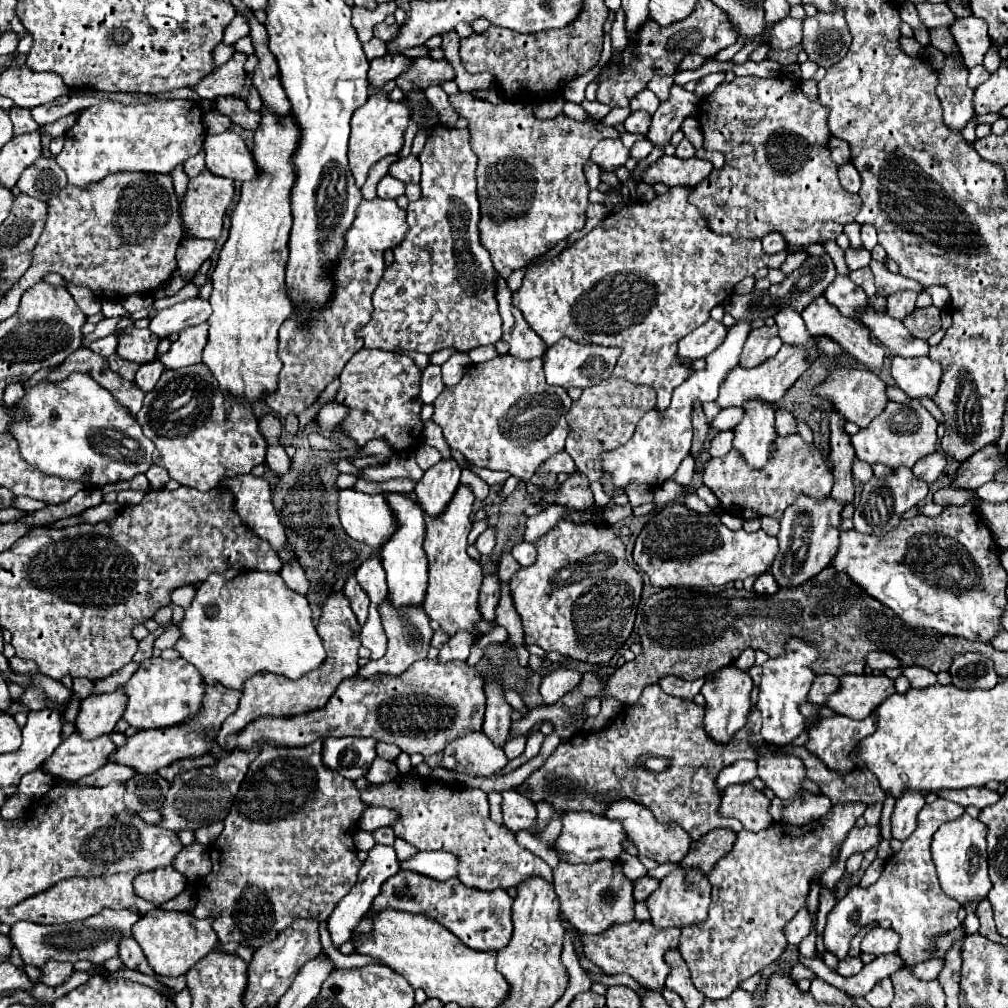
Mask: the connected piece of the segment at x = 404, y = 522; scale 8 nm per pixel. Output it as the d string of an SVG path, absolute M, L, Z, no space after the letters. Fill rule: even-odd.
M385 493L383 495L397 521L399 527L395 535L383 545L381 549L381 559L383 559L383 569L387 571L387 585L389 585L389 601L399 609L405 605L421 605L425 599L425 589L427 589L427 557L423 551L423 535L425 535L425 521L423 521L423 511L407 499L407 495L399 493Z

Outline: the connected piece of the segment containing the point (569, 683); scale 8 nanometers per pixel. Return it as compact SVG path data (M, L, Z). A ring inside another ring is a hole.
M565 667L555 669L549 675L545 675L541 679L541 687L539 687L545 703L551 705L557 699L561 699L563 695L577 689L579 683L581 683L581 677L583 677L583 673L579 673L575 669L565 669Z

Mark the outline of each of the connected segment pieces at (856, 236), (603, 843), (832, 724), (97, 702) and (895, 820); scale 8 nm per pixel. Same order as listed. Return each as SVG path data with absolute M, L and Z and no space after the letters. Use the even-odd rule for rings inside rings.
M849 223L847 227L844 227L844 233L849 237L850 247L860 247L862 246L861 238L860 238L860 229L861 225L859 223Z
M565 811L561 817L561 835L553 843L553 851L559 853L561 861L567 863L595 863L601 859L617 861L617 857L623 853L621 843L625 841L625 831L621 823L611 821L603 815L593 813L577 813L577 811Z
M873 713L863 721L843 715L821 719L809 729L809 741L805 743L805 749L821 759L831 771L845 775L853 771L853 763L849 763L849 751L853 751L861 739L871 735L875 725L877 715Z
M123 689L105 695L91 695L81 701L81 711L75 719L75 731L85 739L97 739L113 733L115 723L125 711Z
M905 791L901 799L895 799L895 811L891 815L891 835L893 839L905 841L915 831L917 813L925 805L925 795L917 795L917 791Z

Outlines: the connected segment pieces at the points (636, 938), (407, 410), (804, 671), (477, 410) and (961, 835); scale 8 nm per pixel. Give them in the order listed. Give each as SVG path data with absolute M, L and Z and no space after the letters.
M623 923L623 925L613 925L605 933L597 935L580 934L580 939L584 944L584 953L593 963L597 963L605 973L617 975L617 973L627 973L631 975L637 983L641 983L647 989L663 991L665 979L671 971L671 967L663 961L663 955L667 949L677 947L679 943L679 929L669 927L669 929L657 929L653 923Z
M363 347L345 365L339 381L341 387L335 399L349 407L349 419L345 419L345 435L351 437L357 447L363 447L371 439L385 439L397 453L405 453L419 443L423 429L423 403L419 399L421 369L411 357Z
M793 637L787 641L785 655L777 659L769 659L763 665L763 677L761 677L759 701L757 701L757 707L763 715L763 727L761 727L763 741L789 745L803 731L805 717L799 713L799 705L807 701L807 693L815 679L815 673L811 671L813 661L817 661L817 645Z
M499 355L491 361L475 363L455 387L443 389L443 393L435 399L433 405L433 421L443 429L443 437L451 449L459 451L477 467L485 467L491 471L507 471L521 481L529 481L547 457L563 451L565 439L569 435L565 415L571 407L571 399L565 389L547 385L541 359L521 361L511 355Z
M963 813L959 819L943 823L933 835L931 857L939 875L941 889L947 897L955 899L959 905L969 905L973 901L981 901L991 891L991 881L987 875L987 851L985 851L985 835L987 827L979 821Z

